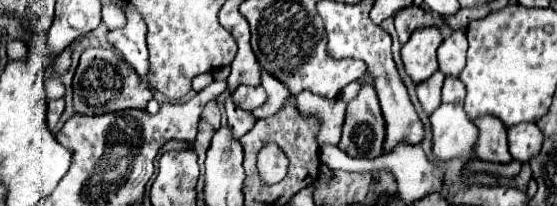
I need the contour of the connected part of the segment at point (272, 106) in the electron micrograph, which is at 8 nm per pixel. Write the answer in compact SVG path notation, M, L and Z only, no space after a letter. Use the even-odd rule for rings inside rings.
M267 72L261 74L261 86L267 92L267 104L263 104L261 108L256 108L252 111L256 119L267 118L277 114L285 106L285 102L290 97L287 88L283 88L283 84L279 84L277 80L273 80L273 76L267 76Z

